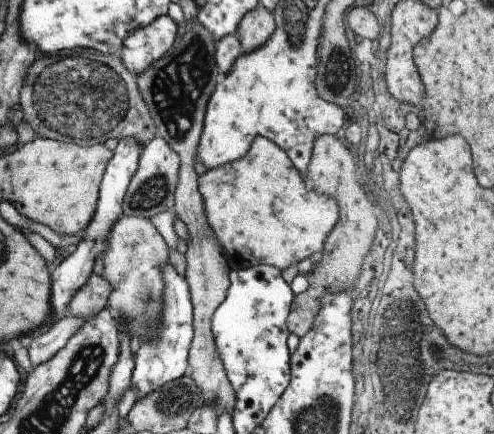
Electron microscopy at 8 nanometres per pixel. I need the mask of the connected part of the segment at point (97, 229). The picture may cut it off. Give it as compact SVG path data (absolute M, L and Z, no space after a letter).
M132 138L118 139L116 148L111 152L112 157L106 164L97 195L95 212L84 230L84 238L76 245L76 250L72 254L68 254L60 264L56 264L50 269L51 277L51 310L53 318L40 329L30 333L30 337L41 333L50 323L56 319L63 318L64 306L69 304L74 293L76 293L89 278L92 273L92 265L97 254L103 253L106 247L107 235L112 223L114 223L121 215L121 203L127 188L130 178L134 176L136 168L138 168L138 158L142 152L143 146L140 146L136 140Z

